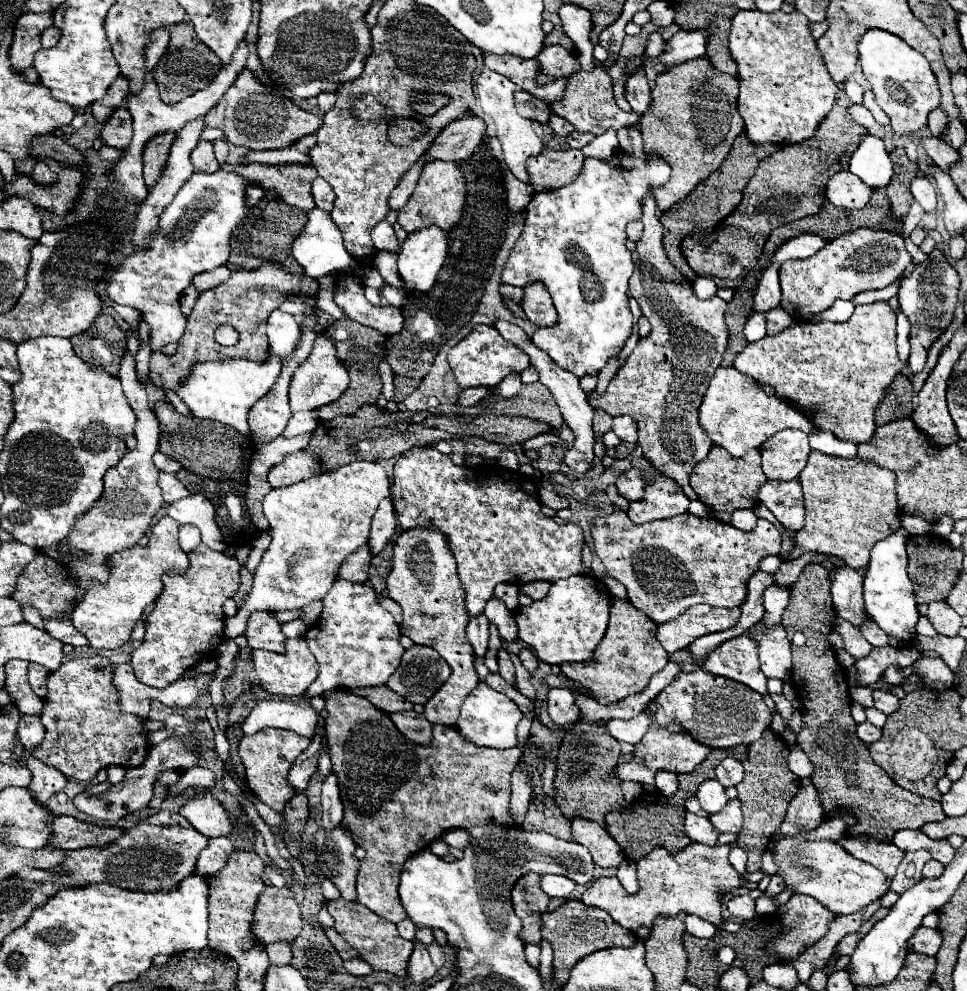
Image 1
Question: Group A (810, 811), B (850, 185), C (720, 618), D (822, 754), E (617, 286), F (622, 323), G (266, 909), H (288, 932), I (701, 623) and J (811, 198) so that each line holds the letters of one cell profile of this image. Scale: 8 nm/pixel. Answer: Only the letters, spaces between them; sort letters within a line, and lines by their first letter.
A
B
C I
D
E F
G H
J

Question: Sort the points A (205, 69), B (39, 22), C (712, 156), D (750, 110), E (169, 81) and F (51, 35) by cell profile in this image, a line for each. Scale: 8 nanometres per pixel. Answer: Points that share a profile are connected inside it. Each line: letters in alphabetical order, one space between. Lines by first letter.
A E
B
C
D
F

